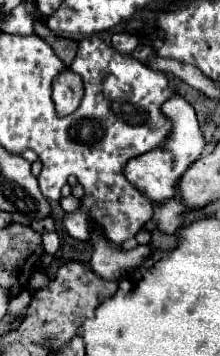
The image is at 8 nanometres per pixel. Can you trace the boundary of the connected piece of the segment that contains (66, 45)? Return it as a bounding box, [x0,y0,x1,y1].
[34,21,78,65]

